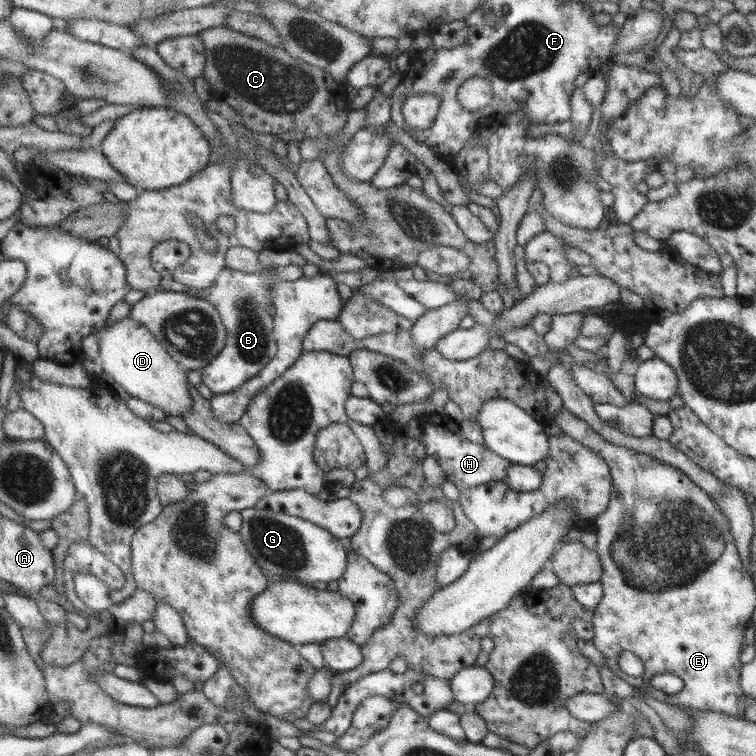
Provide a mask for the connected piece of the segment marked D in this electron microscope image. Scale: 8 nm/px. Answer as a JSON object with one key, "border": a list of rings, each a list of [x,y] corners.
{"border":[[[127,316],[102,327],[99,333],[100,355],[97,361],[102,364],[103,372],[110,374],[130,396],[162,408],[168,416],[182,417],[182,413],[191,408],[187,372],[180,368],[146,326]]]}

